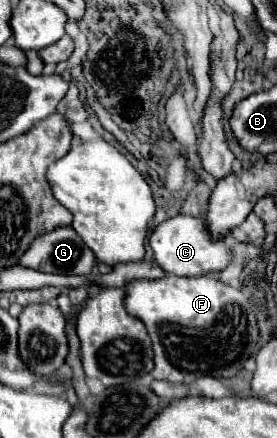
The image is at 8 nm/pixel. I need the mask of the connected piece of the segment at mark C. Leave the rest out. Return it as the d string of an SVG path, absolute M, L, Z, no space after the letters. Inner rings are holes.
M173 216L161 222L149 236L149 246L157 264L173 276L205 276L223 270L231 262L231 254L223 240L213 242L207 236L205 220L193 216Z

